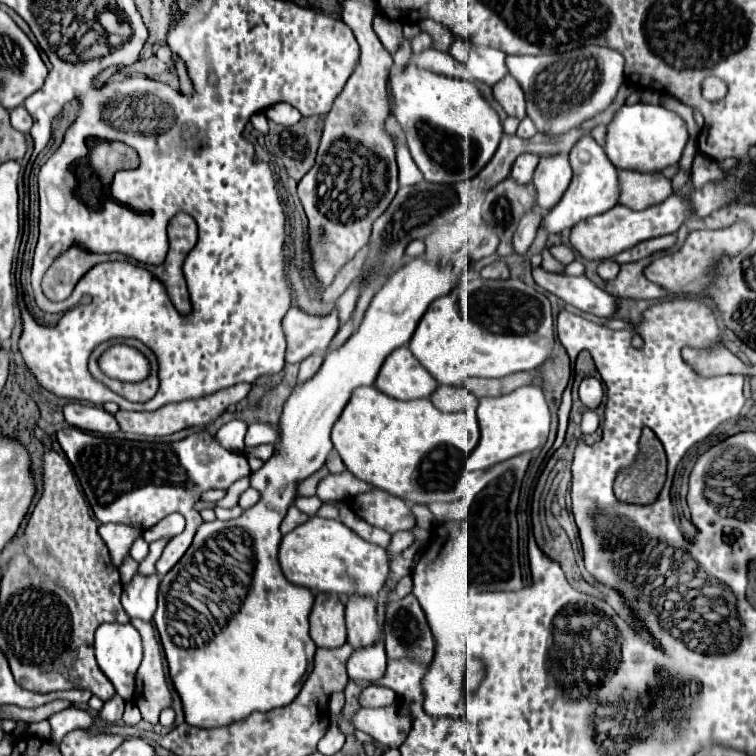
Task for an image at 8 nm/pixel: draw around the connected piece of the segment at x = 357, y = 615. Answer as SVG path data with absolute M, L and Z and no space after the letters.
M350 596L346 604L346 628L348 628L348 644L354 650L372 646L380 640L382 632L376 624L374 598Z

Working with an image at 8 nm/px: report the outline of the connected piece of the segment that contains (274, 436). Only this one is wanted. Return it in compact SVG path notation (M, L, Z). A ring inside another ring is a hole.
M250 424L246 432L246 446L260 446L260 444L276 444L278 440L278 428L270 424Z

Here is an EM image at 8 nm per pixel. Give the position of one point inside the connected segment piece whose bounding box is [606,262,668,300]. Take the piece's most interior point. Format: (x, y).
(631, 283)

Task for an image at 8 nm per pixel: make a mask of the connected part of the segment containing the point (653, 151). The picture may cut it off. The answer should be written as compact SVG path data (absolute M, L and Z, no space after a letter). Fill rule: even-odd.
M634 104L622 106L614 120L610 122L604 150L610 162L620 170L662 172L664 168L678 164L686 142L688 142L686 122L676 112L652 104Z

